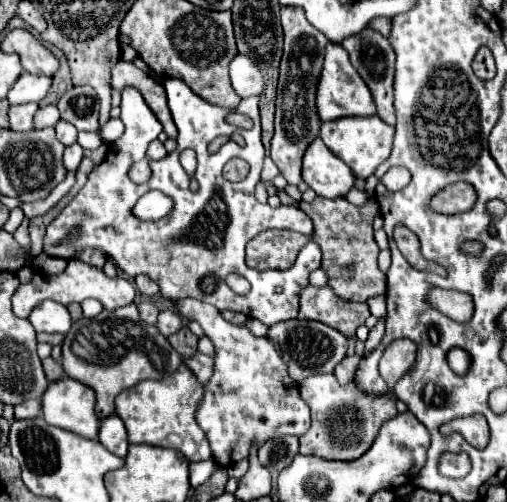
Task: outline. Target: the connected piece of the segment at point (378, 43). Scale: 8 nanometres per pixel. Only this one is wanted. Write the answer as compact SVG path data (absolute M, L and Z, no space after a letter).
M364 28L360 34L356 36L350 36L342 42L344 50L348 52L350 56L350 62L352 66L358 70L358 74L364 78L366 86L370 88L372 92L372 98L376 102L376 114L390 126L394 126L396 118L394 118L394 108L392 108L392 78L394 78L394 50L392 46L388 44L388 40L384 36L380 36L378 32L370 30L370 28Z

